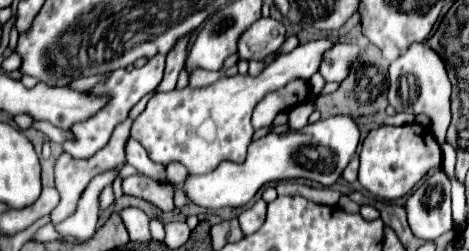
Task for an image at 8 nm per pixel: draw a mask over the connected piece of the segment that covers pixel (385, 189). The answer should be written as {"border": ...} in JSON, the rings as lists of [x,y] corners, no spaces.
{"border":[[[379,126],[363,140],[359,160],[359,184],[379,198],[397,200],[405,196],[431,168],[441,166],[441,148],[431,130],[425,126]]]}

